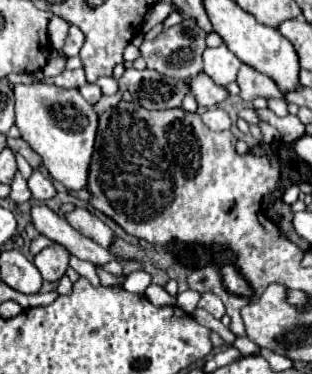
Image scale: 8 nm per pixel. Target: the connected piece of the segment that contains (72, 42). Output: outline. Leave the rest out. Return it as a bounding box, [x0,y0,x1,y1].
[61,26,83,58]

